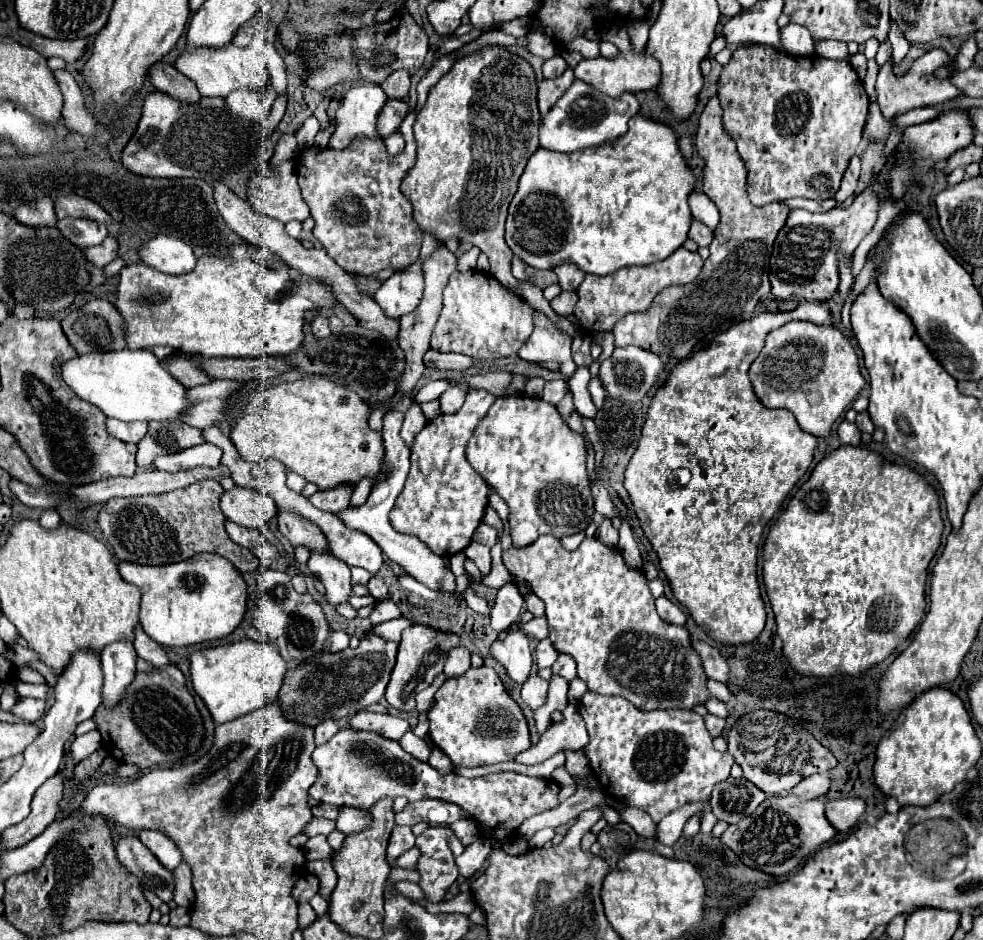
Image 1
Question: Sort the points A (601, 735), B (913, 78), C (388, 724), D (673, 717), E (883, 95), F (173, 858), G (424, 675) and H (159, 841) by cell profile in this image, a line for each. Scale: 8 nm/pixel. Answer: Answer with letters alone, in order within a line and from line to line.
A D
B E
C
F H
G

